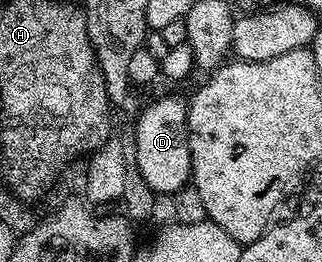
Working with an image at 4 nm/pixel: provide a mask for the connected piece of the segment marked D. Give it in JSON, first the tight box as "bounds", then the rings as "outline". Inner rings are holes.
{"bounds":[135,95,191,195],"outline":[[[169,95],[146,105],[135,121],[137,165],[143,179],[156,194],[172,195],[185,187],[191,178],[191,150],[188,143],[188,102]]]}

